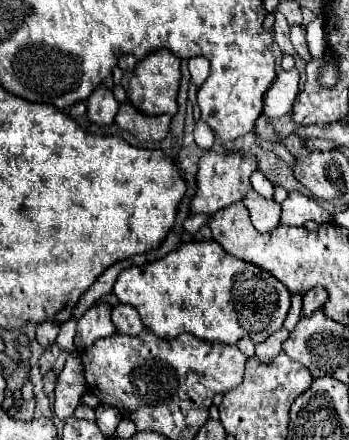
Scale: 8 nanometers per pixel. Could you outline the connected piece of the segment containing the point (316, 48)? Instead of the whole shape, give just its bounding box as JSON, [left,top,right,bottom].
[307,16,327,58]

